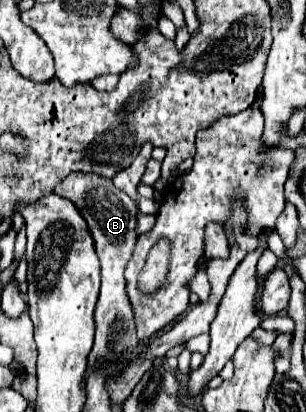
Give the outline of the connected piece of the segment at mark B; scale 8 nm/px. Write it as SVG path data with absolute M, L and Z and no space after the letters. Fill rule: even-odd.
M72 172L68 174L56 188L56 194L64 194L64 198L72 198L76 206L80 206L80 212L84 214L84 220L88 222L88 228L92 230L96 254L102 264L102 288L100 298L96 304L94 320L96 320L96 340L92 346L92 352L88 354L88 370L84 374L82 384L86 384L86 378L90 372L98 370L98 358L104 358L106 364L116 362L124 352L132 352L138 346L136 336L136 324L134 324L134 310L126 294L126 278L124 270L126 264L132 258L134 246L136 246L136 226L138 226L138 204L124 194L122 190L116 190L112 182L104 176L98 176L94 172Z

